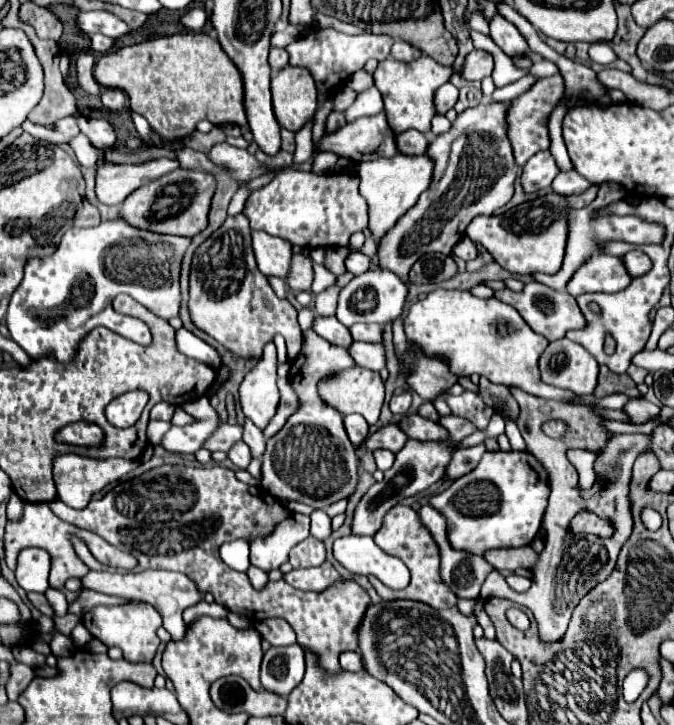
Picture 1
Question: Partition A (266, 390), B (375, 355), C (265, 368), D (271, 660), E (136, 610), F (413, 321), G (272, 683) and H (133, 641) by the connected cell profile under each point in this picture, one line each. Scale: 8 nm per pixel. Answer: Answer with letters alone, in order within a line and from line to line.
A C
B
D G
E H
F

